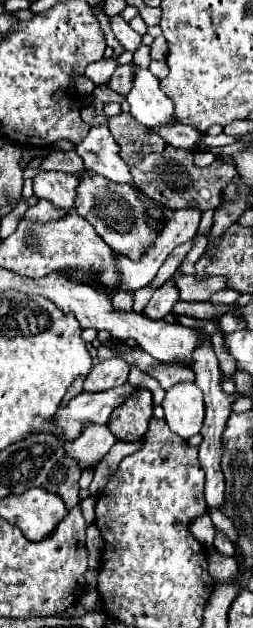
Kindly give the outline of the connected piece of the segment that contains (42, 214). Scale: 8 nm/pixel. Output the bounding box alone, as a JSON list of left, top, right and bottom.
[23,199,65,223]

